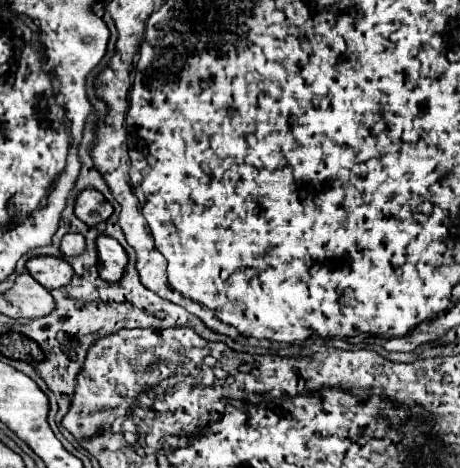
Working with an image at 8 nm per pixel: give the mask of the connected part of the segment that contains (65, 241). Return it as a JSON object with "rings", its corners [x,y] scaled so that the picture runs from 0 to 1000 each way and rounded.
{"rings":[[[143,498],[130,515],[130,541],[139,549],[152,549],[152,545],[174,545],[178,541],[178,528],[183,528],[183,506],[170,502],[170,498]]]}

